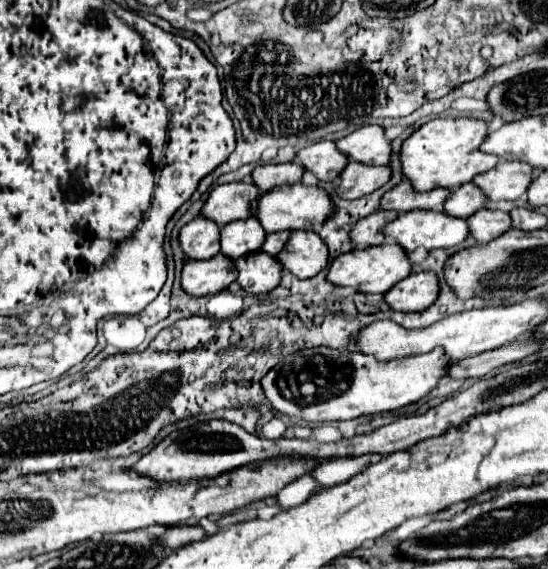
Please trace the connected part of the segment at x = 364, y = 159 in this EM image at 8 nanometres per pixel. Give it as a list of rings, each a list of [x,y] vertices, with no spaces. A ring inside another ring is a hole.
[[[376,124],[358,128],[352,134],[336,140],[334,144],[342,154],[348,156],[348,160],[360,164],[386,166],[390,162],[390,140]]]

